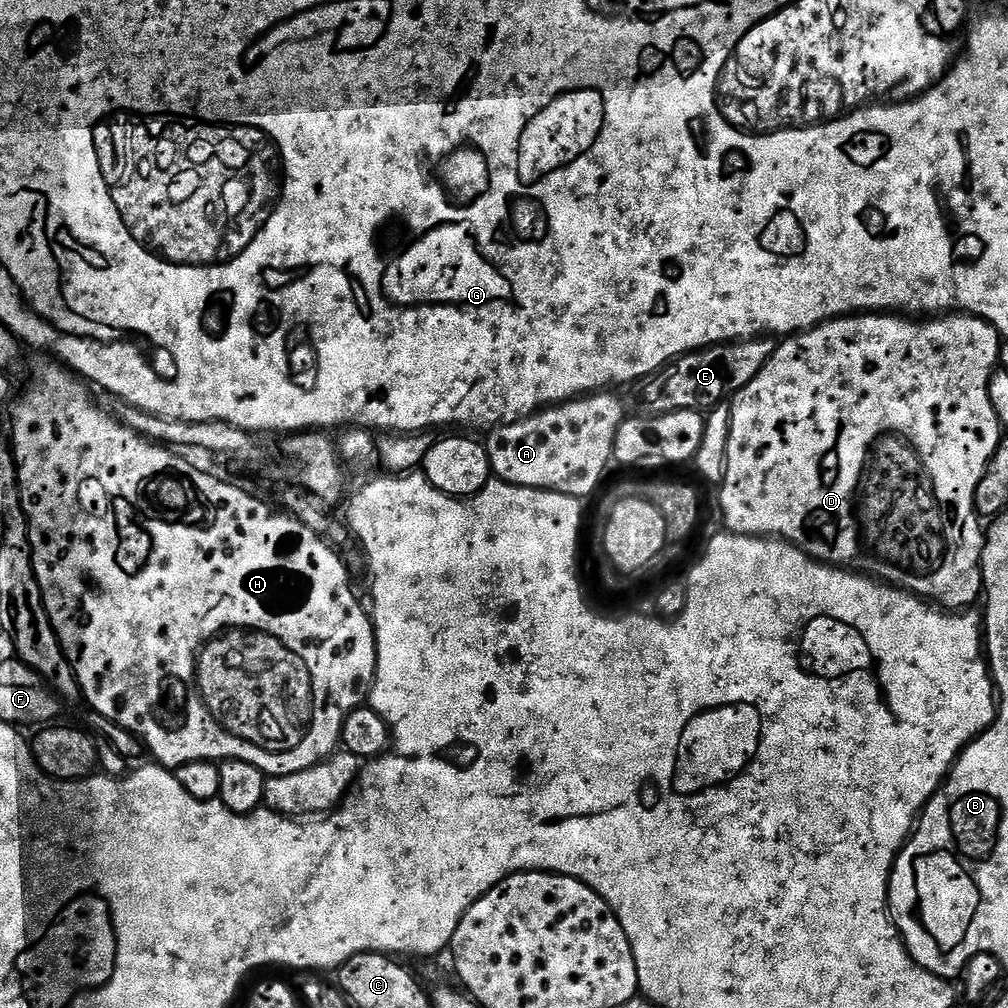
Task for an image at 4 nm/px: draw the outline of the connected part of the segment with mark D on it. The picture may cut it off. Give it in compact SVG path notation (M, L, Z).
M853 314L834 320L828 320L825 324L820 324L817 328L811 328L807 332L801 332L794 336L789 336L783 342L775 345L771 358L762 366L762 370L746 385L739 393L730 400L732 409L732 425L730 426L730 438L728 439L728 461L726 462L726 474L723 484L719 485L720 492L720 512L724 515L723 527L729 532L735 532L737 536L759 536L761 538L775 538L790 544L795 544L797 548L812 559L820 561L821 564L835 566L840 570L847 570L855 574L863 574L869 578L875 578L889 586L897 586L904 589L911 595L923 598L933 605L944 610L964 610L967 604L972 604L976 599L981 599L984 591L984 569L982 561L984 558L984 541L986 539L986 528L982 523L982 517L976 510L976 491L980 489L992 459L996 457L996 451L1000 448L1002 439L1002 425L998 414L994 414L994 406L990 402L990 386L992 376L998 370L1000 363L1000 345L1002 337L996 331L996 327L986 320L981 320L979 316L971 314L944 314L939 318L928 318L925 324L915 324L915 319L905 318L900 314Z

